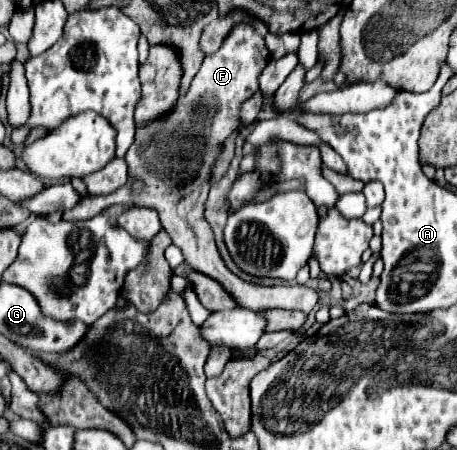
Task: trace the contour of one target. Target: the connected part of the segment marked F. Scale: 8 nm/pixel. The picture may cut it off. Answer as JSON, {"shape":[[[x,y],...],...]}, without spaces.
{"shape":[[[237,25],[223,41],[221,49],[203,59],[203,65],[199,73],[193,77],[187,95],[179,97],[173,113],[161,121],[151,123],[149,127],[137,125],[135,143],[129,147],[125,155],[125,161],[129,165],[129,183],[111,195],[87,195],[87,199],[83,199],[75,209],[63,215],[63,221],[91,219],[113,203],[129,203],[133,179],[135,177],[143,179],[147,187],[141,195],[133,197],[135,205],[157,209],[165,231],[169,233],[173,243],[183,251],[185,263],[191,269],[217,279],[245,309],[261,311],[261,309],[279,307],[279,309],[299,309],[303,313],[309,313],[319,299],[319,293],[315,289],[309,289],[305,285],[267,287],[253,281],[243,281],[241,277],[233,275],[225,265],[223,257],[219,255],[215,235],[205,219],[211,163],[219,153],[221,143],[239,127],[237,109],[245,99],[249,99],[259,89],[257,77],[267,63],[269,63],[269,51],[265,47],[265,41],[249,25]]]}

